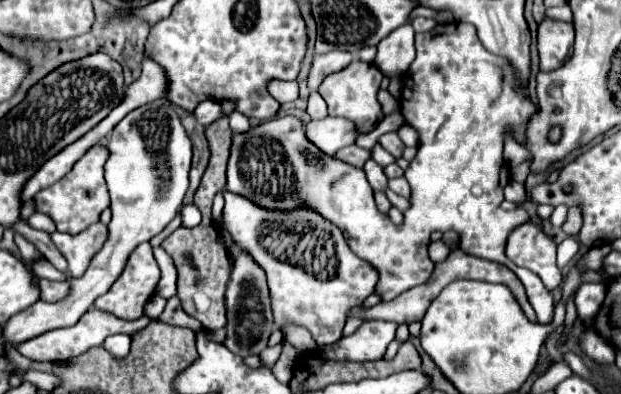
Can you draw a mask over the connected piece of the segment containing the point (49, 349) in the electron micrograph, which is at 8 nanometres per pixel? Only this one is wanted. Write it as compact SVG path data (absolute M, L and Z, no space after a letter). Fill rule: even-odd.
M91 308L87 310L87 314L81 316L81 320L71 326L71 328L57 328L57 330L51 330L51 332L45 332L37 338L31 338L31 340L25 340L19 344L19 352L31 360L39 360L39 362L49 362L49 360L63 360L61 356L79 356L83 352L87 352L89 348L93 346L101 346L103 340L111 334L133 334L135 330L139 330L141 326L147 326L149 324L149 318L143 318L141 320L119 320L117 316L111 316L103 310L97 310L97 308ZM61 354L61 356L55 356Z

